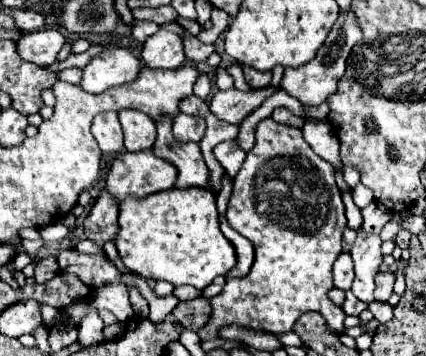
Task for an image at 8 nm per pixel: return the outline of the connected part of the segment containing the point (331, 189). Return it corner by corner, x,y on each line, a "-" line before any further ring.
264,118
256,126
256,146
246,154
240,172
234,178
232,198
226,210
230,226
248,238
254,246
254,264
244,278
228,278
224,290
214,296
212,318
198,330
202,340
218,336
220,326
240,324
270,334
280,334
292,330
294,322
304,312
318,312
324,316
330,332
342,334
346,314
342,308
328,300
328,290
332,288
332,264
340,256
340,236
346,228
344,204
340,190
334,182
334,168
330,162
320,158
302,138
302,130
282,126
272,118

